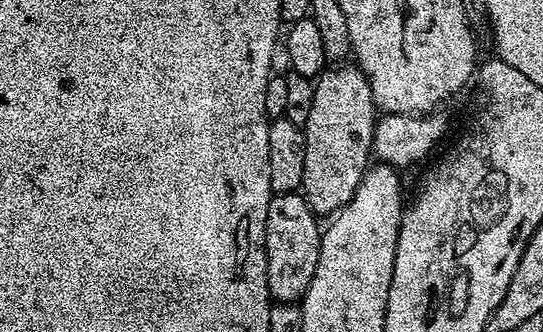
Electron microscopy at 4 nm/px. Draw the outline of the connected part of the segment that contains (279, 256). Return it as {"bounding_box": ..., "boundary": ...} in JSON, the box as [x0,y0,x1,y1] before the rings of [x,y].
{"bounding_box":[266,192,323,303],"boundary":[[[301,192],[275,193],[268,203],[268,219],[266,220],[266,270],[268,271],[268,291],[271,298],[278,303],[298,303],[306,296],[312,283],[312,275],[316,275],[316,263],[322,246],[323,230],[318,229],[319,218],[302,196]]]}

